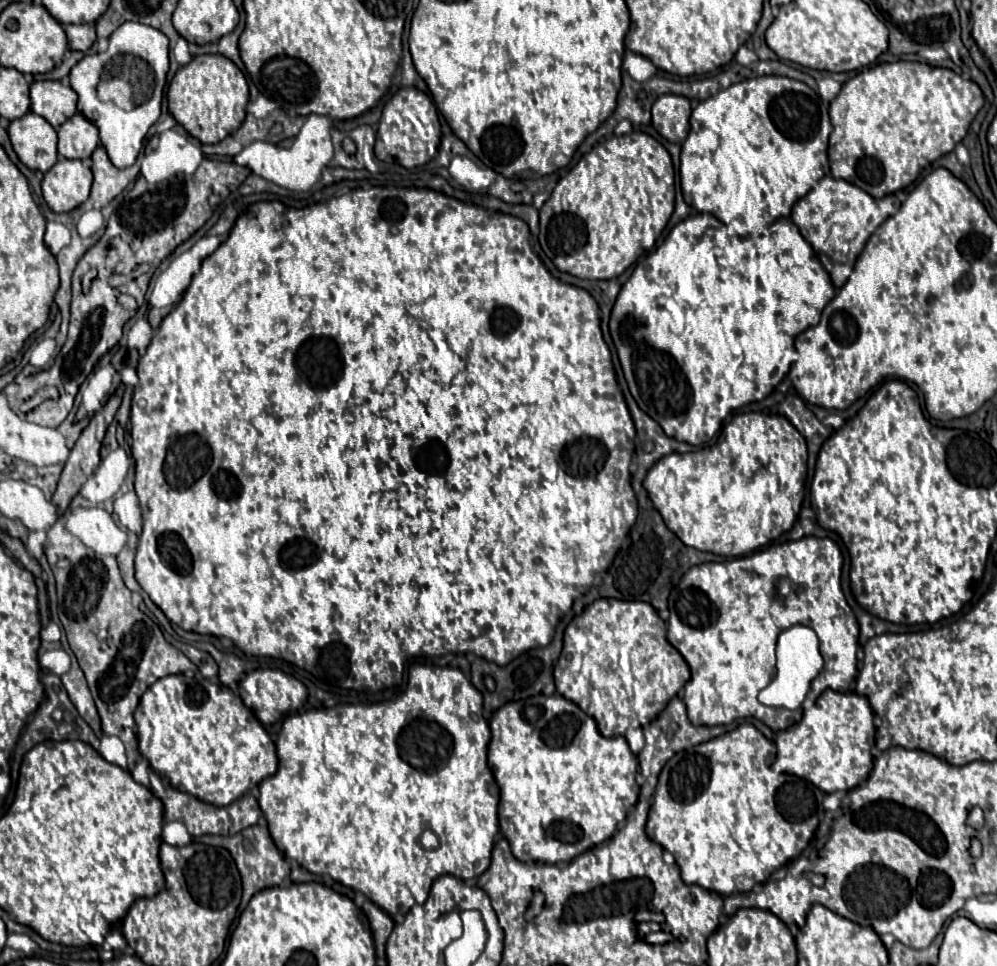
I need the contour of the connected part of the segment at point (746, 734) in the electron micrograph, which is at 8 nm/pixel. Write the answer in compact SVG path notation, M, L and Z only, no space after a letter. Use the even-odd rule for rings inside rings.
M741 724L733 732L677 752L663 766L649 808L645 834L673 854L685 884L697 884L723 896L751 892L753 886L763 884L775 870L795 860L807 848L819 826L819 814L825 812L821 804L823 792L807 780L773 772L773 758L775 744L753 724Z

